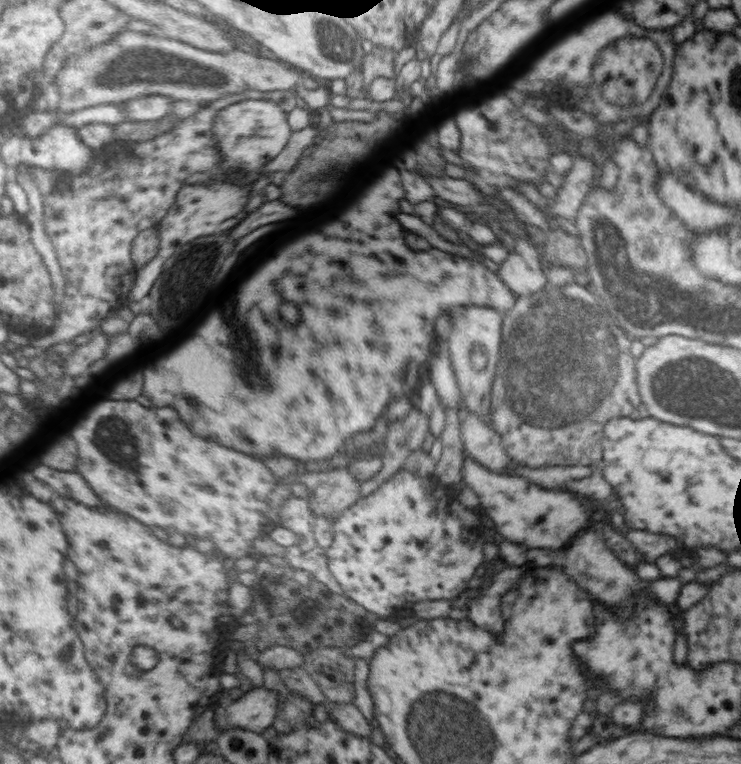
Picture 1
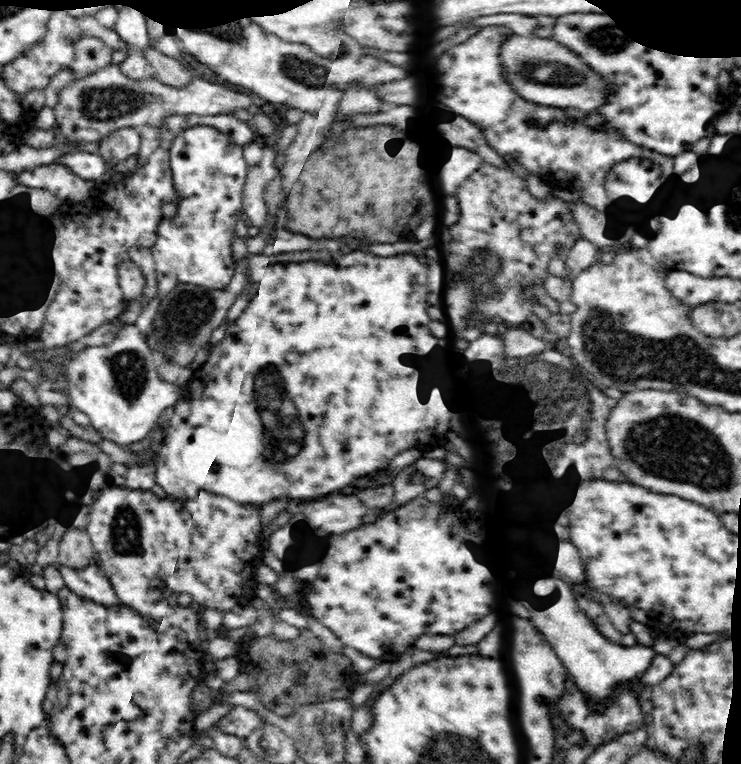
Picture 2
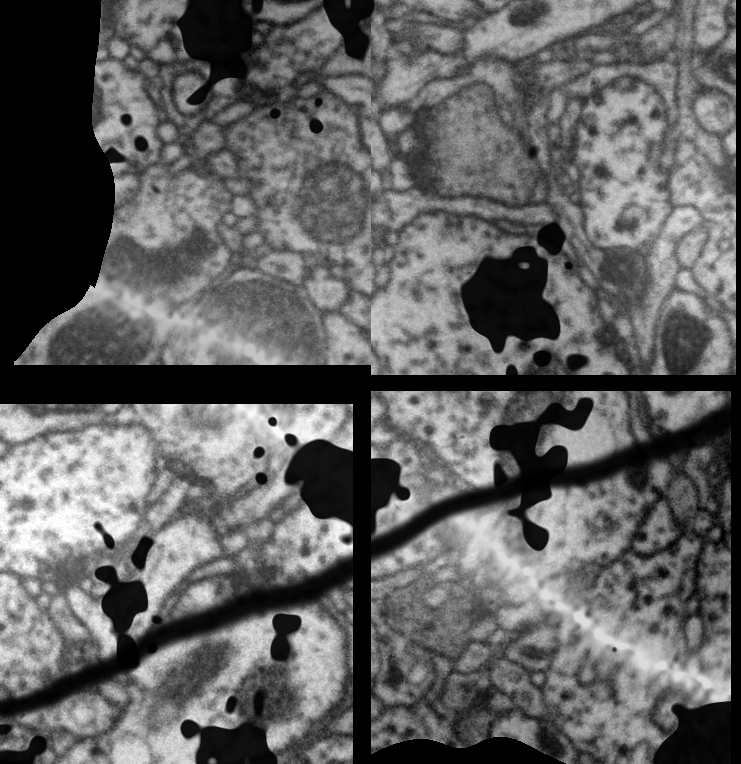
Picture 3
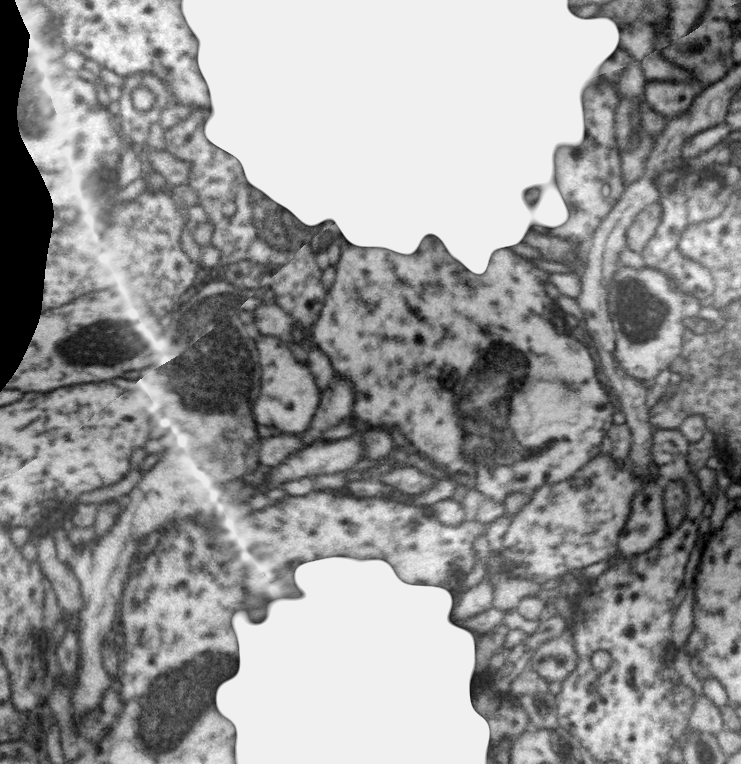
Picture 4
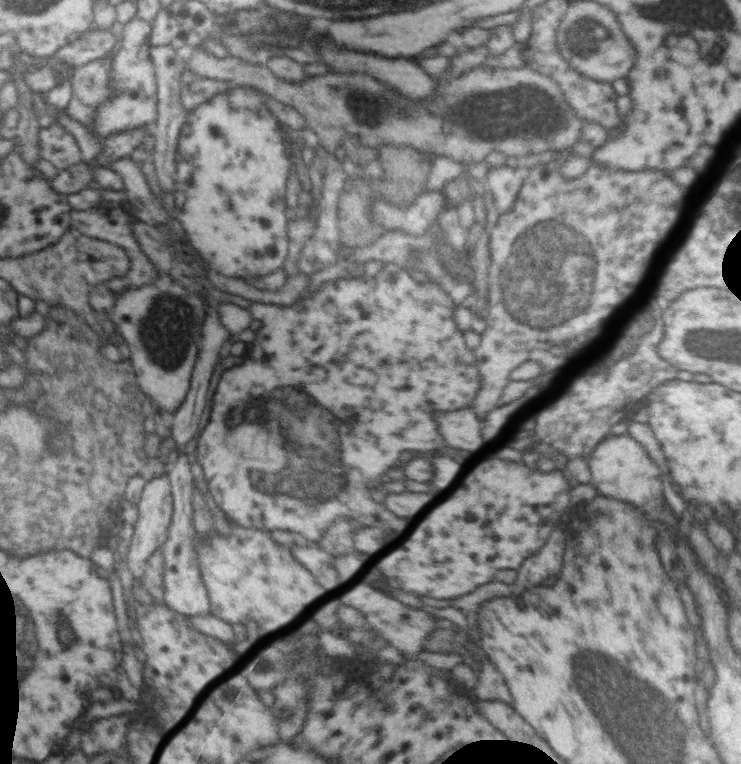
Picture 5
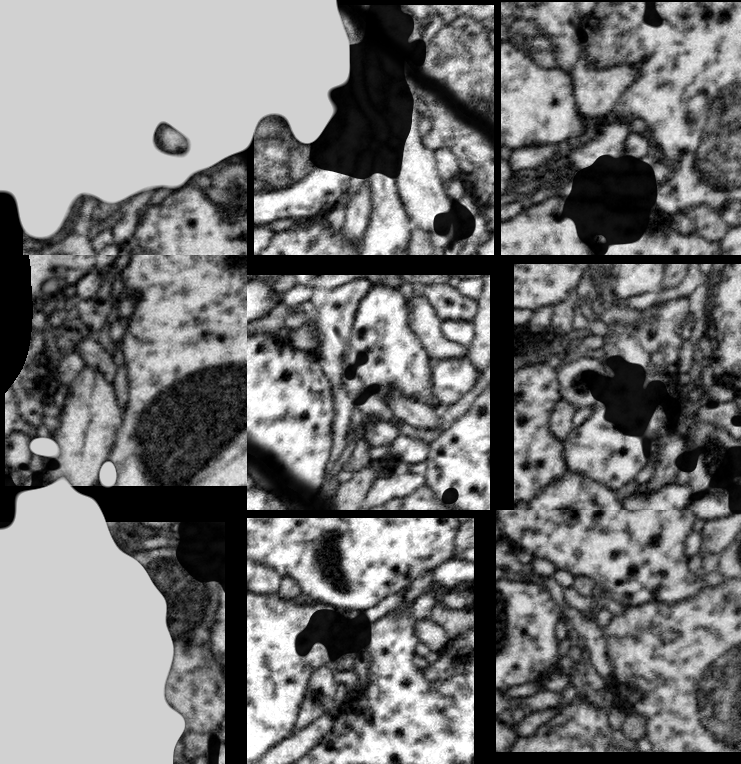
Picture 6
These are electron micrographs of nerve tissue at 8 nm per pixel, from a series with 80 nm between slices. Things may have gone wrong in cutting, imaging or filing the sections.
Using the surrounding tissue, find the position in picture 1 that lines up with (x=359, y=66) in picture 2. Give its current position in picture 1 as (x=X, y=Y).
(x=367, y=67)

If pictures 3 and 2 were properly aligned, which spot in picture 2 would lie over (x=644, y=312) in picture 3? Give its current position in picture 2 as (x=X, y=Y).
(x=165, y=344)

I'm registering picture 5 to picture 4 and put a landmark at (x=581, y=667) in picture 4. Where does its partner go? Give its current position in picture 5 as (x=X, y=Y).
(x=217, y=707)

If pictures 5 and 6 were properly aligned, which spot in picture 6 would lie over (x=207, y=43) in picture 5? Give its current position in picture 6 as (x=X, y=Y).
(x=298, y=293)

